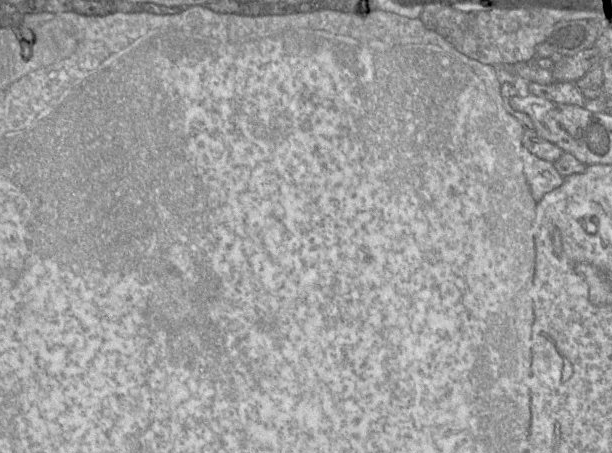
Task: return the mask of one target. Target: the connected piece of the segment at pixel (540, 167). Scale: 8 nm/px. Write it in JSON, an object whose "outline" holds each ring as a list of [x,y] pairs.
{"outline":[[[522,147],[524,174],[531,193],[536,202],[540,202],[544,195],[561,186],[565,177],[559,174],[554,163],[541,159]]]}

